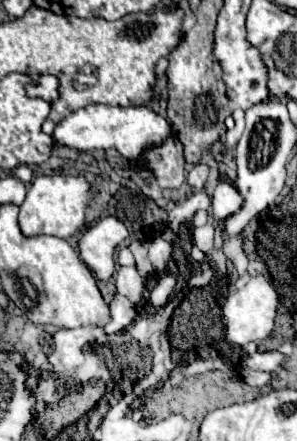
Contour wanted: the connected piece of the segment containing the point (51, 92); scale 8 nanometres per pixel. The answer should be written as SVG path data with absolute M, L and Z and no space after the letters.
M42 73L36 77L36 83L28 83L26 85L26 95L28 97L38 97L38 99L44 99L48 103L54 103L58 97L60 97L60 81L56 75L50 75L50 73Z

